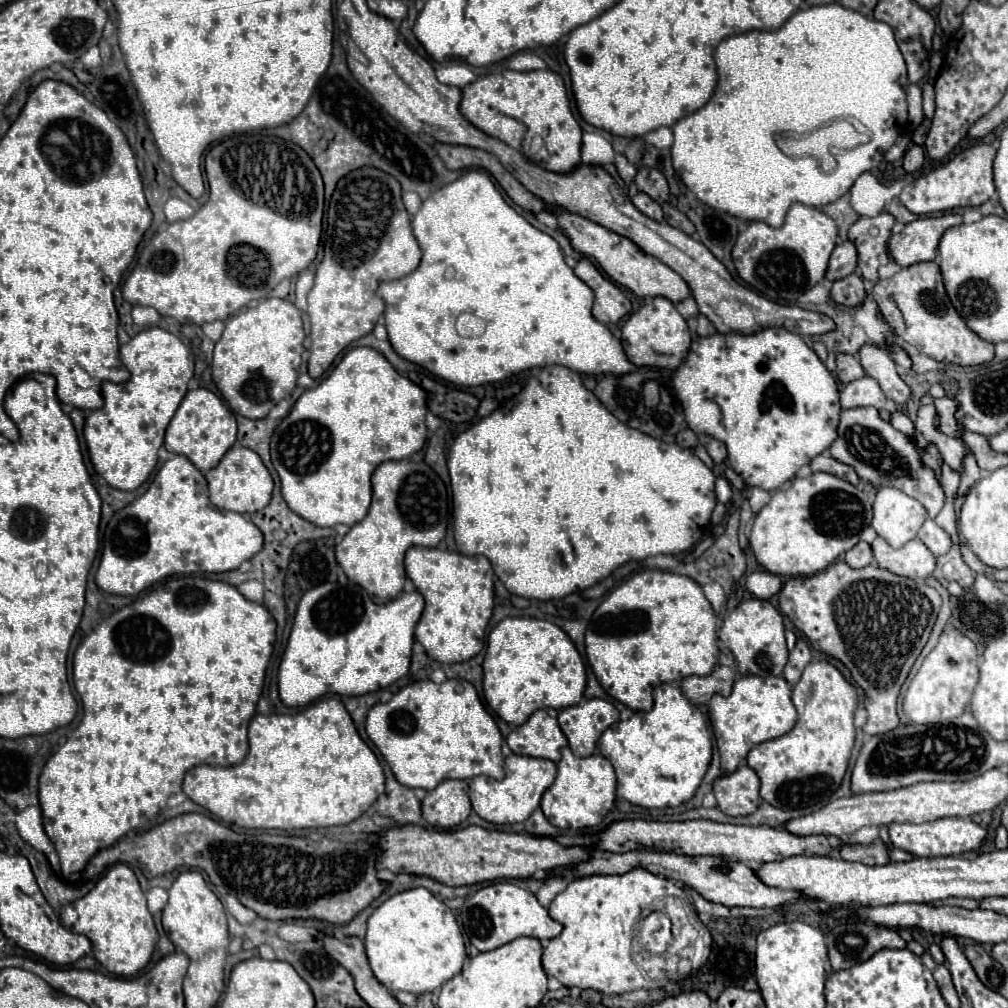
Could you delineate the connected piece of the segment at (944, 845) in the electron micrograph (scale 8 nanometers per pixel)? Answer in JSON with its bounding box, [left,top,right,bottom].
[889,818,987,856]

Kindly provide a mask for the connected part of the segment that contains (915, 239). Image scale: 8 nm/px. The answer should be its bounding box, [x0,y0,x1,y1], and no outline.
[889,214,963,266]

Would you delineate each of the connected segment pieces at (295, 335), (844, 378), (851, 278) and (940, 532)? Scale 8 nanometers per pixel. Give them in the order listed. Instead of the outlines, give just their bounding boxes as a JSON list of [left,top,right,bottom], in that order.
[[210,298,311,418],[837,354,865,384],[831,272,867,308],[919,520,951,556]]

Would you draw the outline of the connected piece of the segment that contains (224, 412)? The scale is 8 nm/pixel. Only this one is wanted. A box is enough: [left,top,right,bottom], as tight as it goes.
[165,388,237,472]

